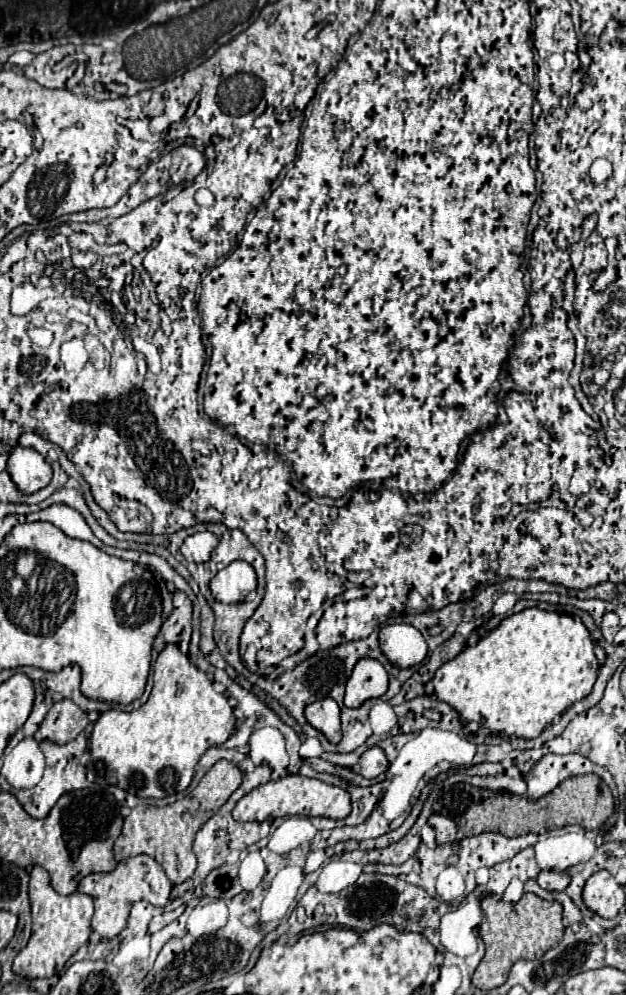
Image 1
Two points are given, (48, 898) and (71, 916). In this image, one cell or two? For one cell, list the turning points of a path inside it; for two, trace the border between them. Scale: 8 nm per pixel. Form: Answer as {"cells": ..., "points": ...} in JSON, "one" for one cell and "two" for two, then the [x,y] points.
{"cells":"one","points":[[65,905]]}

